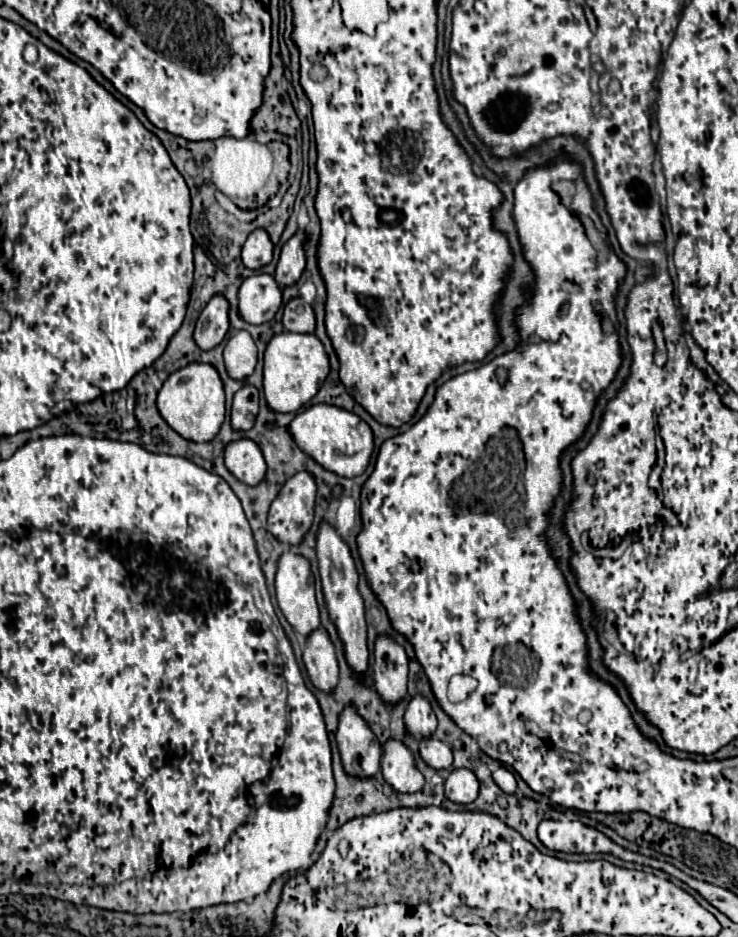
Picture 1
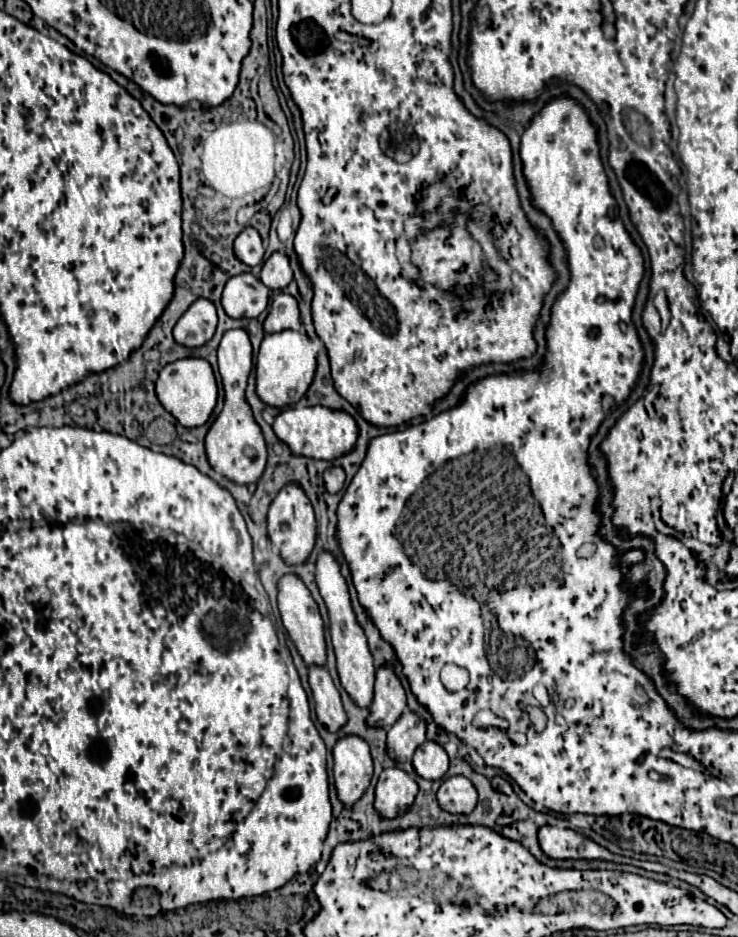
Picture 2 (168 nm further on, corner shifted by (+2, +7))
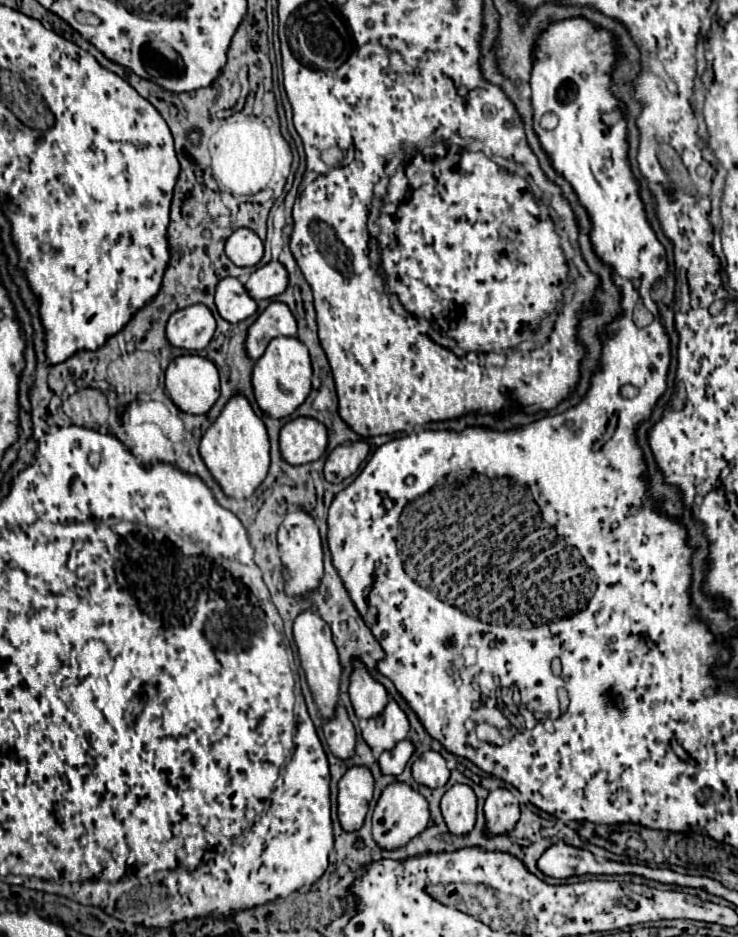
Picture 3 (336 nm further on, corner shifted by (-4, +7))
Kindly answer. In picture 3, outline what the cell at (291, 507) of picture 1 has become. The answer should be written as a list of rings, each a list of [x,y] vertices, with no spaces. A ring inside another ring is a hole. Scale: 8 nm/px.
[[[292,505],[286,511],[278,529],[278,545],[280,545],[280,559],[284,563],[284,573],[288,579],[286,593],[290,597],[296,597],[304,591],[314,589],[322,577],[322,541],[316,521],[312,519],[310,513],[302,509],[302,505]]]

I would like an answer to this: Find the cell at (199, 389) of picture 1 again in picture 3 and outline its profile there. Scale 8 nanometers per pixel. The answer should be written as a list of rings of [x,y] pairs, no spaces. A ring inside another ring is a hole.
[[[184,355],[176,357],[166,369],[166,389],[172,403],[190,415],[204,415],[212,409],[216,399],[220,397],[220,377],[216,365],[200,355]]]

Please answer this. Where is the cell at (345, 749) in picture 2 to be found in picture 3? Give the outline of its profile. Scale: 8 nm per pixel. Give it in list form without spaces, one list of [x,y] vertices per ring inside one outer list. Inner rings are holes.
[[[352,765],[338,783],[338,819],[346,831],[354,831],[364,823],[372,801],[374,779],[368,767]]]

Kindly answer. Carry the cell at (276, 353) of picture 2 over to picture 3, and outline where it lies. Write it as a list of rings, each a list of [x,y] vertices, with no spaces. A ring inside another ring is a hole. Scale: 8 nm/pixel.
[[[276,337],[268,343],[264,355],[256,361],[252,373],[254,395],[264,413],[272,419],[288,417],[306,401],[312,391],[312,361],[306,345],[298,337]]]

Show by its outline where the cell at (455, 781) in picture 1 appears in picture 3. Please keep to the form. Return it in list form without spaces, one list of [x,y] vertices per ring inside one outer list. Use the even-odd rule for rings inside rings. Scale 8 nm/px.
[[[456,783],[442,797],[442,815],[452,833],[468,833],[476,823],[476,795],[470,785]]]

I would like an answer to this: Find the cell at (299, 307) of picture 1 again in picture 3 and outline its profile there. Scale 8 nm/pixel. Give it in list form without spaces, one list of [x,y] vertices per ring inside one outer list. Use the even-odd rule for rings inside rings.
[[[272,301],[248,331],[248,339],[246,339],[248,355],[252,359],[258,359],[262,357],[262,353],[266,351],[266,345],[274,337],[280,337],[280,335],[294,337],[296,333],[298,333],[298,325],[288,305],[280,301]]]

